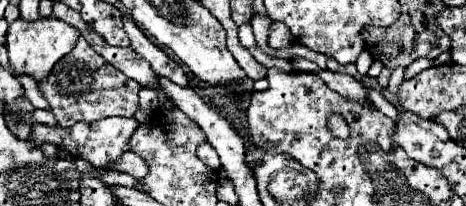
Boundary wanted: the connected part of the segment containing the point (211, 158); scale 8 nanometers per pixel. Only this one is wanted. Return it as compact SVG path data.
M203 143L197 147L197 157L211 169L221 169L221 163L219 163L219 155L217 151L209 145L209 143Z

